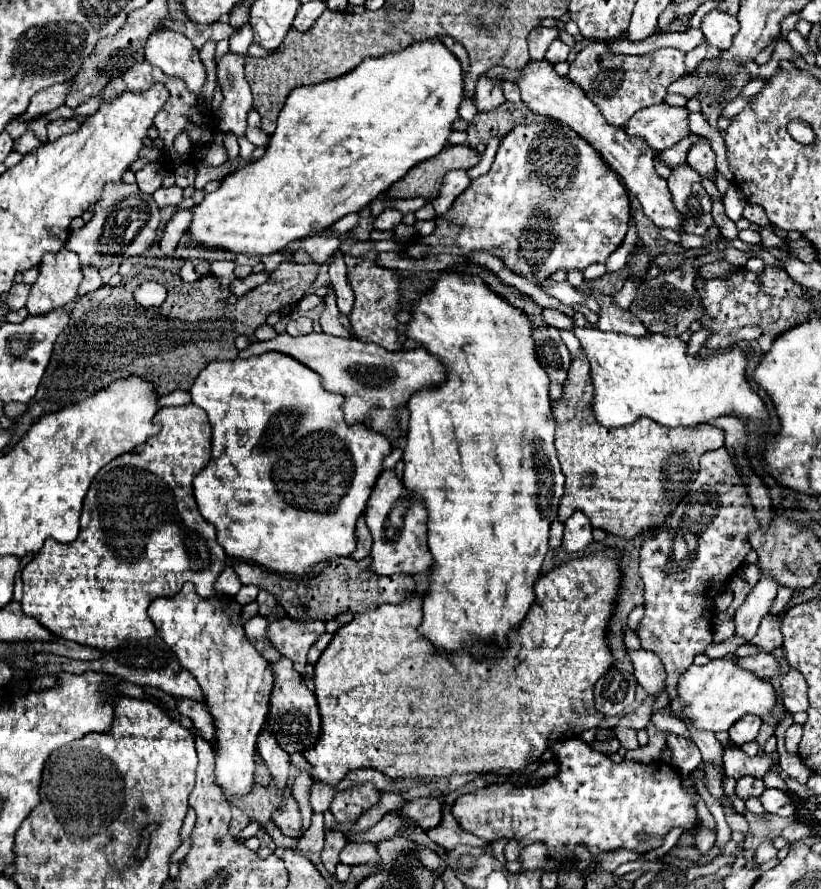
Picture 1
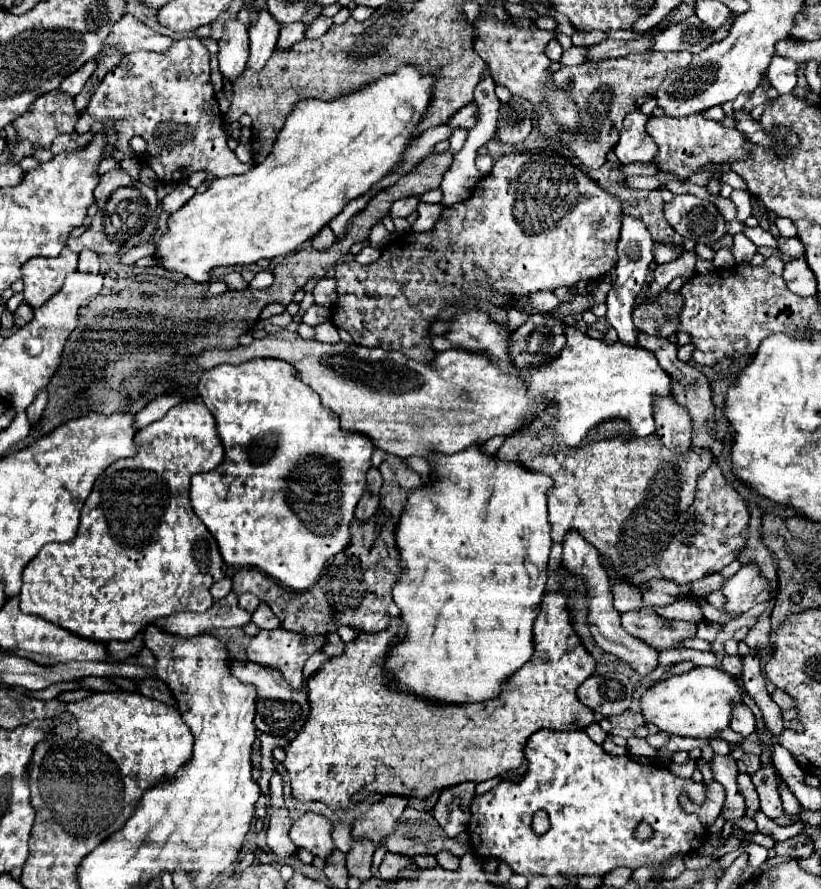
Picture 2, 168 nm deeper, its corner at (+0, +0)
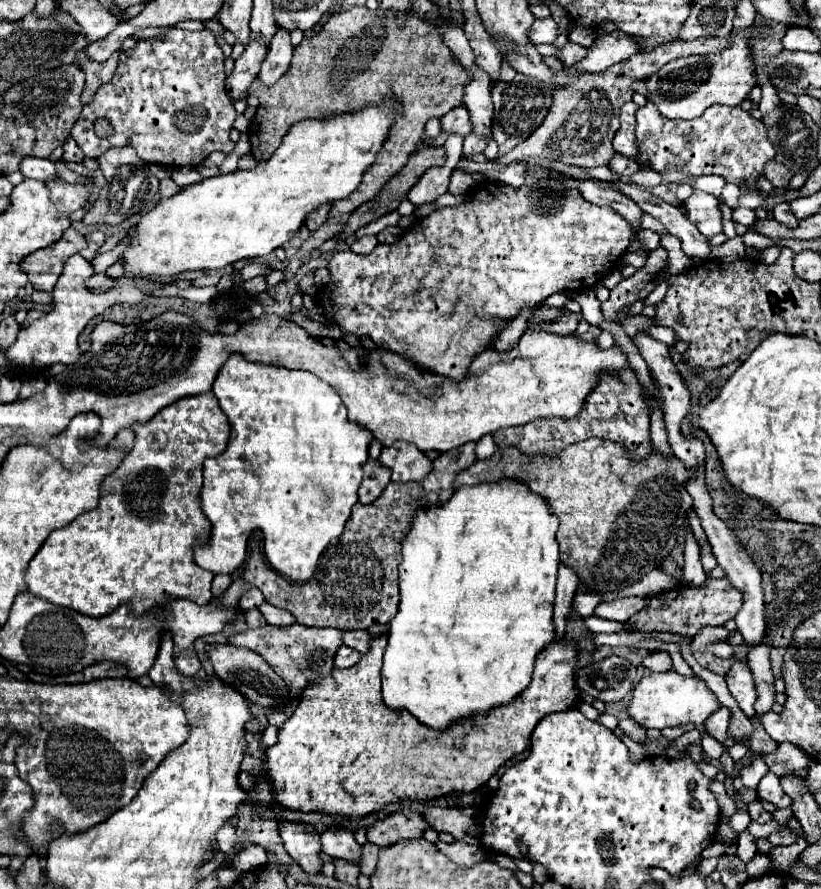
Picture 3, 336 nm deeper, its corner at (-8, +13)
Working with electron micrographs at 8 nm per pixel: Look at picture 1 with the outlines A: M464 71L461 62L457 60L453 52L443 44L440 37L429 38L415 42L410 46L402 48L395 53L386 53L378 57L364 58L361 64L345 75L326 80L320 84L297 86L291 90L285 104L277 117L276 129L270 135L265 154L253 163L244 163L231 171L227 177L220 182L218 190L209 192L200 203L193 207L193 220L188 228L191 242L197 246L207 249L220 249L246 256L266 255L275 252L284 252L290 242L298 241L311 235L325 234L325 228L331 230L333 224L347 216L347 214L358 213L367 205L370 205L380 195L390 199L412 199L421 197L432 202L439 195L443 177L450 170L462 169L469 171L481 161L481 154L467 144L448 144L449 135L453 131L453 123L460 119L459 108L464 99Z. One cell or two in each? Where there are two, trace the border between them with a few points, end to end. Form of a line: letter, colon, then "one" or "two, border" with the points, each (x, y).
A: two, border (448, 144), (433, 157), (419, 162), (405, 175), (395, 181), (385, 191), (385, 195)

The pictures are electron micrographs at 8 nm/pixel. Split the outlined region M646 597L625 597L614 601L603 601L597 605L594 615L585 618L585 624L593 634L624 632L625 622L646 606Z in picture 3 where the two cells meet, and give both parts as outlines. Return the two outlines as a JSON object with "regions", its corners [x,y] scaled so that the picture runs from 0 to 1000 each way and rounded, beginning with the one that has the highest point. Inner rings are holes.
{"regions":[[[[761,672],[748,676],[734,676],[727,681],[725,693],[742,696],[743,699],[762,700],[782,687],[787,682],[789,673],[787,672]]],[[[725,691],[720,694],[713,695],[713,702],[722,713],[726,712],[748,712],[760,711],[765,708],[760,700],[743,699],[733,694],[726,694]]]]}

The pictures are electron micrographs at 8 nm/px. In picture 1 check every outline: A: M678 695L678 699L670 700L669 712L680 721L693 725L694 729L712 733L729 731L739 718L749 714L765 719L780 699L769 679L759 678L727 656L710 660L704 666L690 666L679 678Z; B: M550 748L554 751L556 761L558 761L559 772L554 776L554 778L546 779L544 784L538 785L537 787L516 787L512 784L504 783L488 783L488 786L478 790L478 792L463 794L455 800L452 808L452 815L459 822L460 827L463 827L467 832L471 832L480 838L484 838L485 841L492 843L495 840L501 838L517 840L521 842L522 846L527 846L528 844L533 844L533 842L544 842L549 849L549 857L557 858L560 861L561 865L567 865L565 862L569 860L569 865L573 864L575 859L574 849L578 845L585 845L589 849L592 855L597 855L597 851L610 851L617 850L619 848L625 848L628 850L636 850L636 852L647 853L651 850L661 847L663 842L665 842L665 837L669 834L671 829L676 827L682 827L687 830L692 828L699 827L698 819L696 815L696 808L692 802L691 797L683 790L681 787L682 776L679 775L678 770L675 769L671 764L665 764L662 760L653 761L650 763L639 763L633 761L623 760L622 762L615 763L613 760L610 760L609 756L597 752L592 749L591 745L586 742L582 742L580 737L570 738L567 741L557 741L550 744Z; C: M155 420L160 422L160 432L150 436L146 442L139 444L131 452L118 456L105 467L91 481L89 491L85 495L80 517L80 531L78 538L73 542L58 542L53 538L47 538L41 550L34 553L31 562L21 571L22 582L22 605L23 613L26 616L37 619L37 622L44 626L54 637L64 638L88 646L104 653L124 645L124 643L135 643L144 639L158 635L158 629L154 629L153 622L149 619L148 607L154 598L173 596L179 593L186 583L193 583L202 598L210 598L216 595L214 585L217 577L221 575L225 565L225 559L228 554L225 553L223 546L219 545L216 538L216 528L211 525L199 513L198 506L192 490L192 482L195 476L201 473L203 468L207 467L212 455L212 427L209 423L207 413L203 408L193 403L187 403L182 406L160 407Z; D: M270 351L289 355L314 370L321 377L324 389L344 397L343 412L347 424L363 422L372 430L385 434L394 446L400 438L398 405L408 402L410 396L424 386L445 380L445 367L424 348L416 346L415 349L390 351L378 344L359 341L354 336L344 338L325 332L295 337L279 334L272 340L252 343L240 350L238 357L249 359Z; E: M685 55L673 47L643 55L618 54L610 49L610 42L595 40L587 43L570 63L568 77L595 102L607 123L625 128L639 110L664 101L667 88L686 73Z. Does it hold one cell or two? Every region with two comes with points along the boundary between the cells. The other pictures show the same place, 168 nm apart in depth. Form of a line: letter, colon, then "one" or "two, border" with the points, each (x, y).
A: one
B: one
C: one
D: one
E: one

